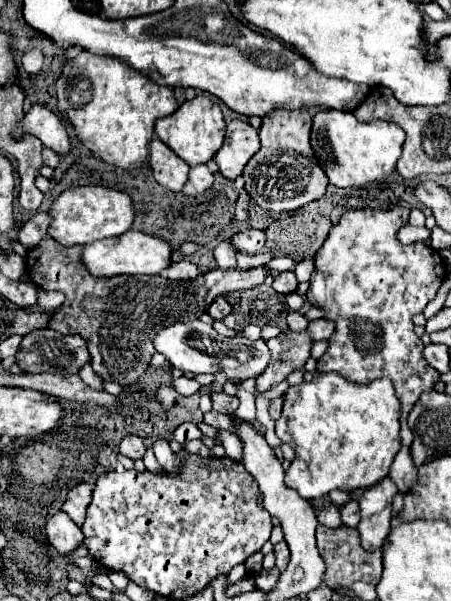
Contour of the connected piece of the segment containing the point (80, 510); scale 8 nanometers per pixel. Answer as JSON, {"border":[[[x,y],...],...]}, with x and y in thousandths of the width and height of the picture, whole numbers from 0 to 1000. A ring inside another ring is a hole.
{"border":[[[195,802],[173,805],[169,812],[160,812],[151,819],[151,829],[146,829],[137,849],[177,875],[186,869],[191,842],[200,839],[200,832],[204,832],[204,809]]]}

